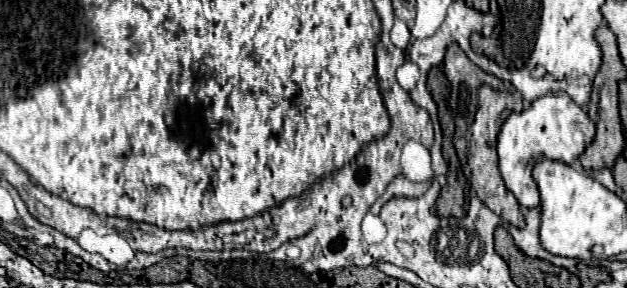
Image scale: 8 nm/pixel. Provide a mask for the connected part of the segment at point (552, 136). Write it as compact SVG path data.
M563 92L547 94L535 100L531 108L519 114L513 112L501 126L501 132L497 138L499 170L505 180L505 186L515 194L517 202L523 208L537 208L541 198L539 198L539 188L531 176L533 166L543 158L573 164L585 152L585 148L593 142L593 138L595 138L593 120L587 116L587 112L581 106L577 106Z

